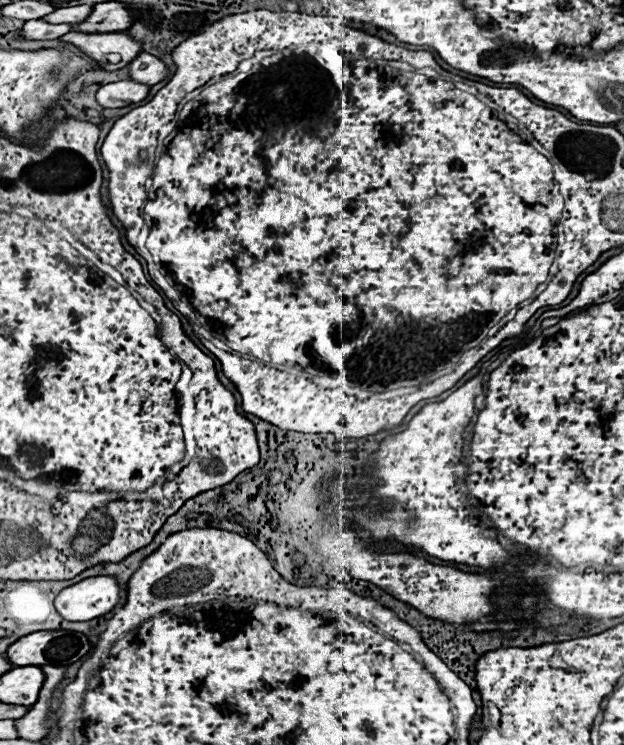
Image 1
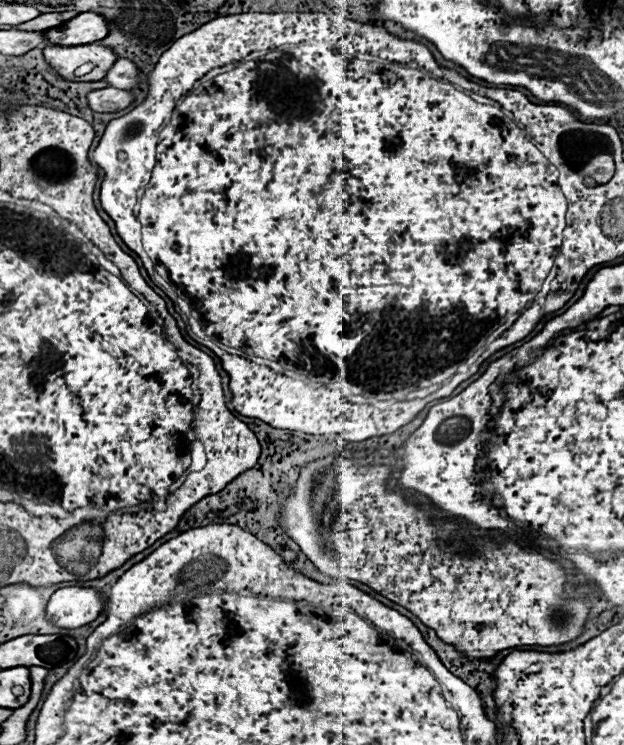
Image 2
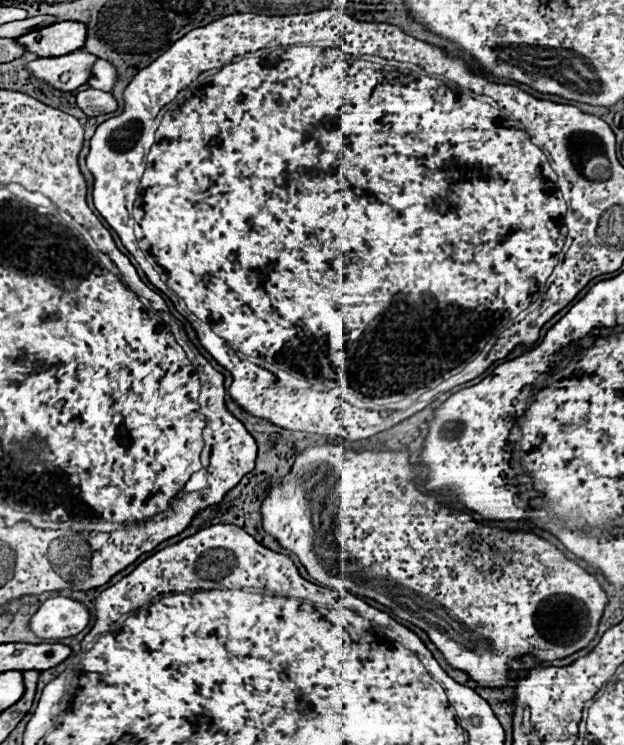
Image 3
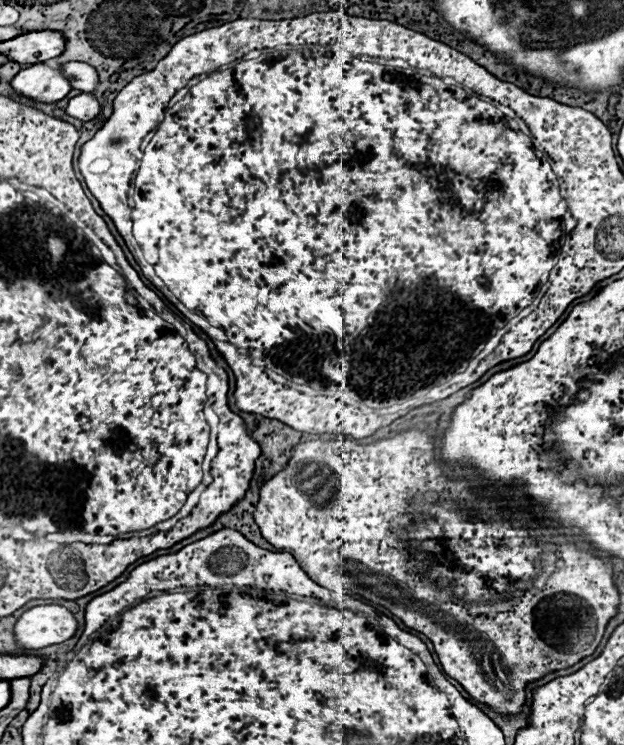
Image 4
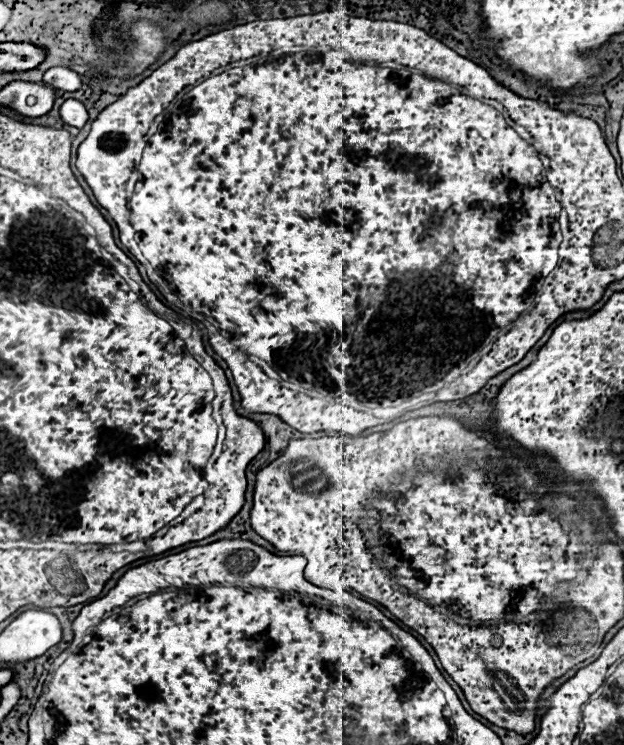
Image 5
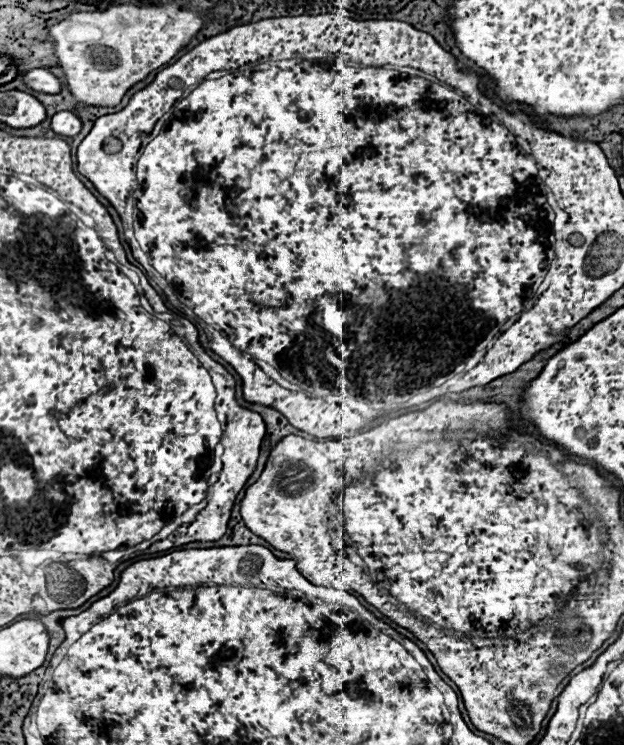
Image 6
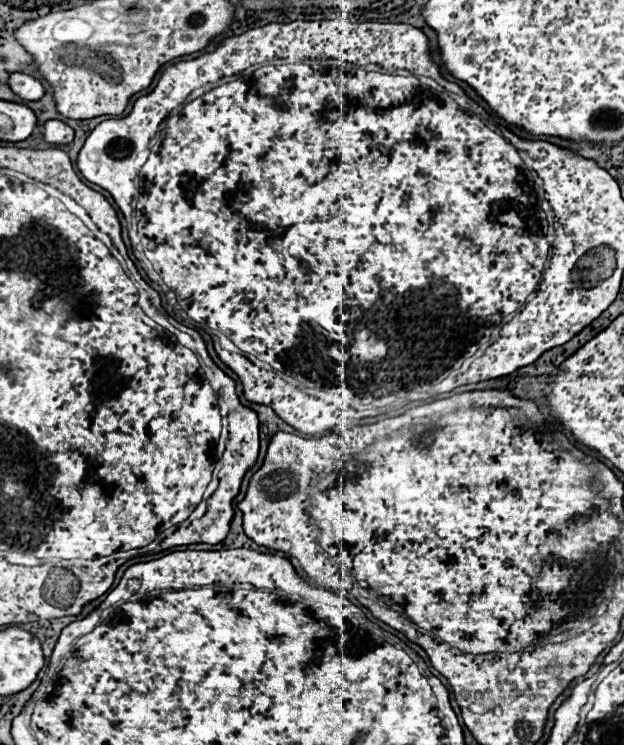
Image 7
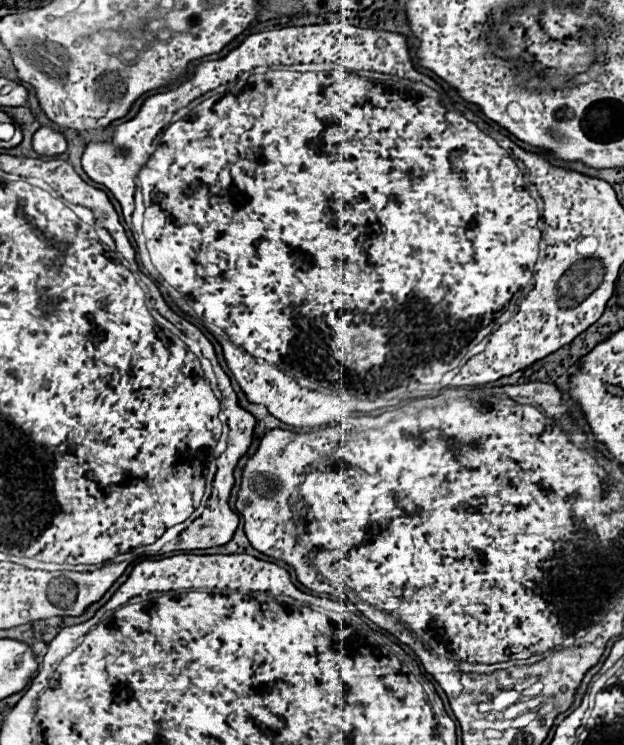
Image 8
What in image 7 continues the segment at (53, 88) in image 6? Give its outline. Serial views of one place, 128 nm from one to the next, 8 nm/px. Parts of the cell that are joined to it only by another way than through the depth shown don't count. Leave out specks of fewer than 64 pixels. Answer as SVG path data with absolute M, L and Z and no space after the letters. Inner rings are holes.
M22 72L12 74L10 80L8 80L8 84L10 84L10 88L12 88L14 94L18 94L22 100L28 100L28 102L42 98L44 92L46 92L44 86L42 86L42 82L38 78L34 78L30 74L22 74Z

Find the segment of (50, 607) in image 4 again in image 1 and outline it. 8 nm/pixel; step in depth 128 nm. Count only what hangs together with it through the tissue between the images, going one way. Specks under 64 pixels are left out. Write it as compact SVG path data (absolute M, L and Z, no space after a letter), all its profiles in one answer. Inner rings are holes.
M90 576L64 588L54 606L64 620L86 622L100 618L120 602L120 584L116 576Z

